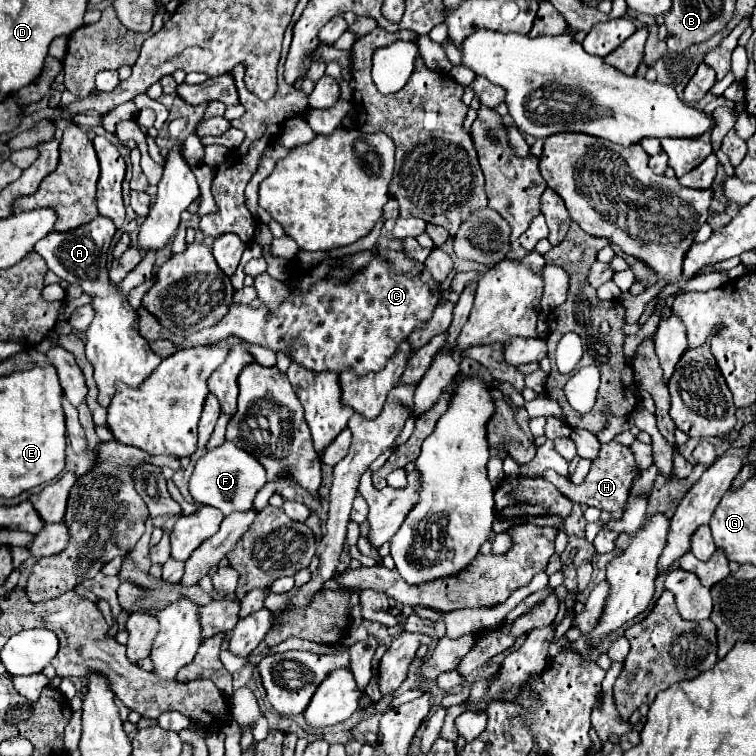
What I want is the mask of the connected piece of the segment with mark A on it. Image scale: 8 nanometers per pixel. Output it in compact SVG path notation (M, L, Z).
M98 216L96 220L80 226L78 230L50 232L34 248L46 260L48 268L54 274L58 274L62 280L68 280L70 284L78 282L84 292L94 296L92 306L96 310L96 316L86 330L86 358L94 366L98 402L102 408L108 408L112 396L116 394L116 382L122 382L130 388L138 388L162 362L162 358L152 352L148 340L140 334L136 310L128 304L124 296L120 296L118 286L108 280L106 252L114 234L114 222L106 216Z

